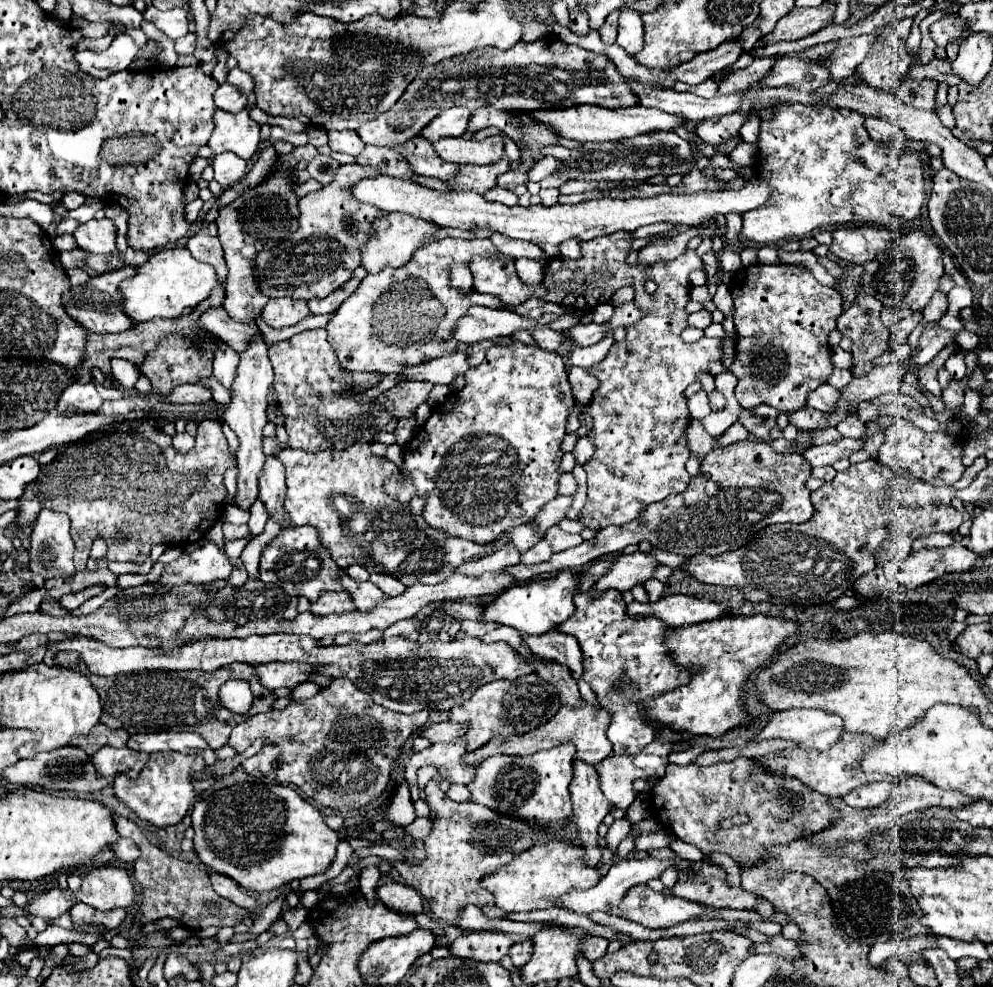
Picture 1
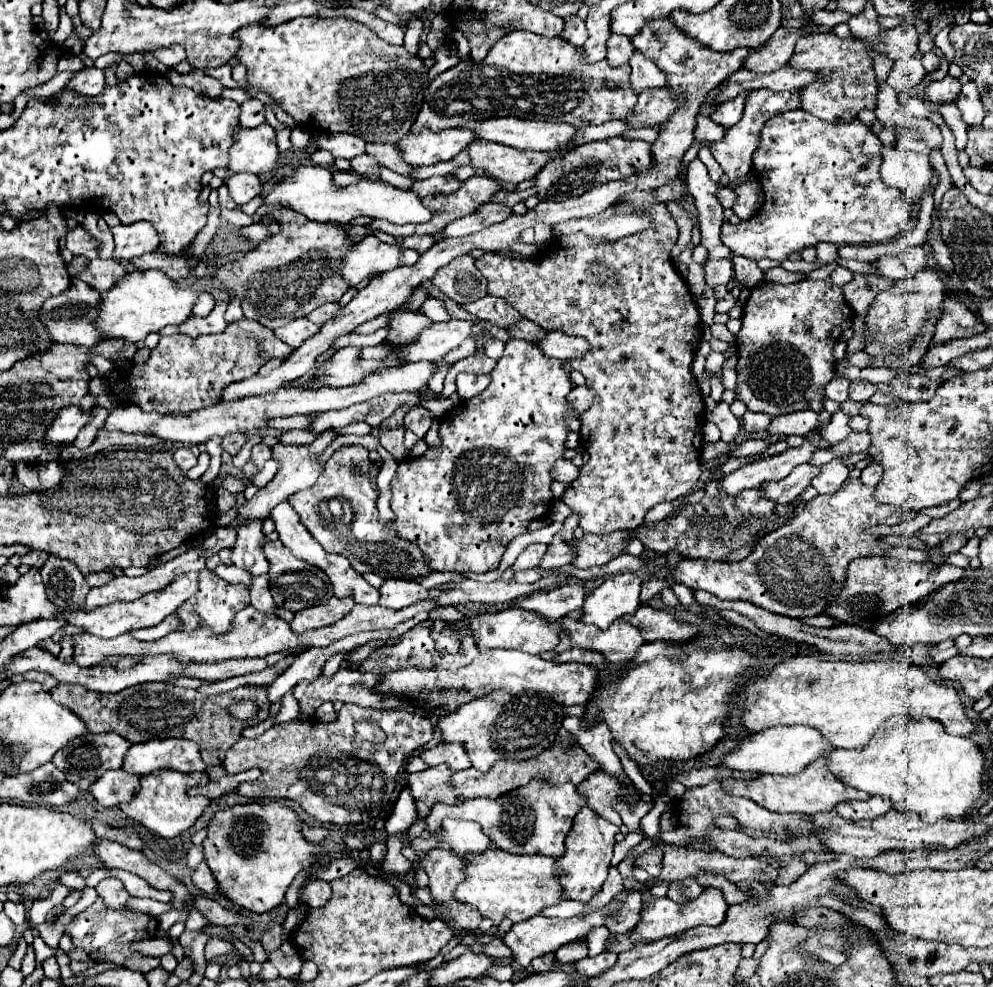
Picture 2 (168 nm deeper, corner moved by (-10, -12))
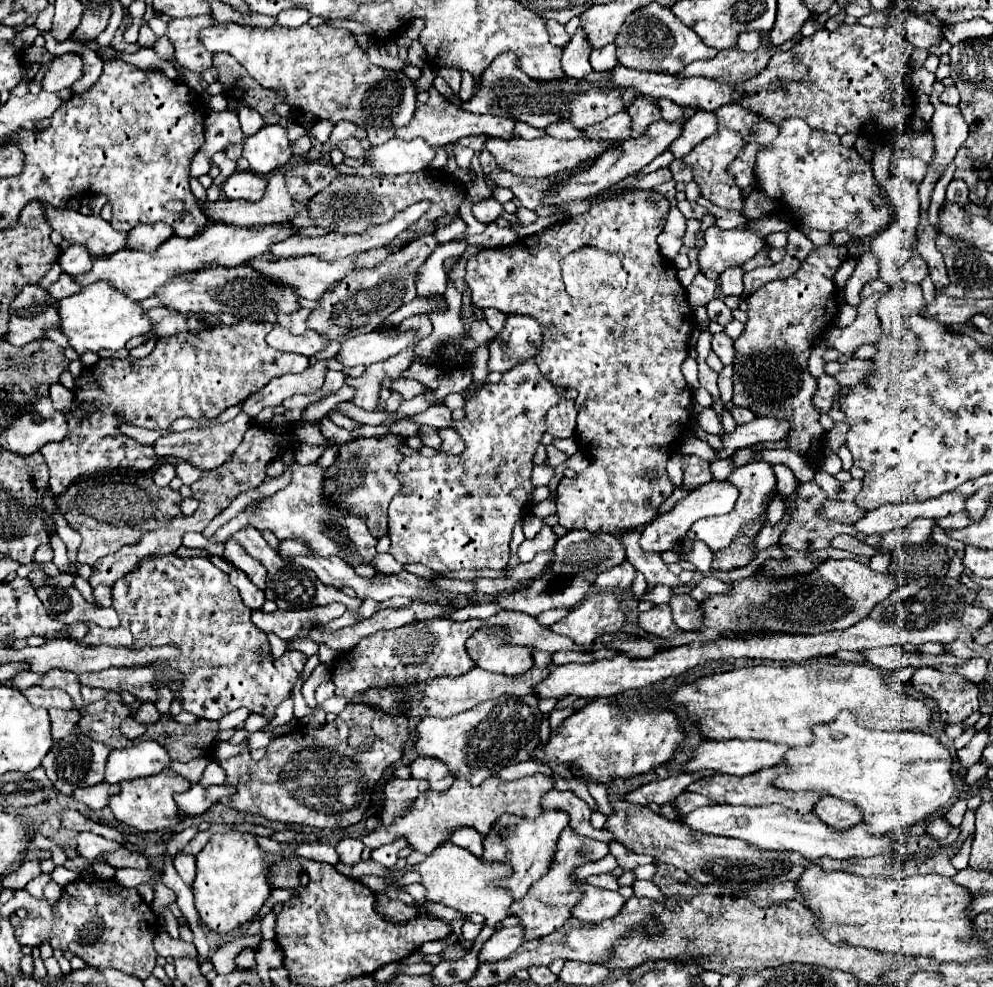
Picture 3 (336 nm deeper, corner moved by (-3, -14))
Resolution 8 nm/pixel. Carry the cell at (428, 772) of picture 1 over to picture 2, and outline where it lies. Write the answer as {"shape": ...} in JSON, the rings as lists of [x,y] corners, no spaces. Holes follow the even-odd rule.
{"shape":[[[532,779],[526,787],[518,787],[514,791],[508,791],[496,799],[476,797],[462,801],[454,807],[448,807],[444,803],[436,803],[428,815],[428,831],[436,831],[444,817],[452,819],[464,819],[464,821],[478,821],[482,825],[484,835],[490,837],[490,841],[508,853],[540,853],[540,855],[554,855],[560,857],[566,851],[564,839],[568,831],[572,829],[572,821],[580,809],[580,805],[586,803],[586,797],[572,785],[552,785],[542,779]]]}

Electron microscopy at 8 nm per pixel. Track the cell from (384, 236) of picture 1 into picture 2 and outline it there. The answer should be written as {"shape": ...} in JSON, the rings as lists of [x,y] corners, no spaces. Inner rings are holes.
{"shape":[[[368,235],[356,243],[352,251],[348,251],[340,275],[350,281],[350,285],[358,285],[364,279],[372,279],[374,271],[384,273],[388,269],[400,267],[402,251],[404,247],[398,243],[388,245],[378,241],[374,235]]]}

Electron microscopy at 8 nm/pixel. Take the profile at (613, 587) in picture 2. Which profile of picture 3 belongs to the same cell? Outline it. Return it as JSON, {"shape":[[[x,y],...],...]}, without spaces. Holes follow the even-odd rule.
{"shape":[[[593,593],[567,617],[549,625],[557,635],[565,635],[583,647],[593,647],[595,639],[605,633],[617,633],[625,621],[615,593]]]}

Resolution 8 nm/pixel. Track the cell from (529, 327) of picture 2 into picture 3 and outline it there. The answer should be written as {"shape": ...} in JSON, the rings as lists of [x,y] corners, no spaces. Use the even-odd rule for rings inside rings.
{"shape":[[[493,307],[483,309],[483,315],[485,315],[485,321],[487,321],[487,323],[493,327],[493,331],[495,331],[495,333],[499,333],[501,325],[505,325],[505,319],[507,319],[507,315],[505,315],[503,311],[493,309]]]}

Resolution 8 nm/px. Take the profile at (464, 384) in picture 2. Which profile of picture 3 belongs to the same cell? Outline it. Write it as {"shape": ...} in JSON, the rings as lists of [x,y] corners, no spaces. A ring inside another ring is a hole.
{"shape":[[[509,315],[501,333],[489,345],[489,372],[504,373],[519,362],[534,357],[541,349],[541,325],[533,317]]]}

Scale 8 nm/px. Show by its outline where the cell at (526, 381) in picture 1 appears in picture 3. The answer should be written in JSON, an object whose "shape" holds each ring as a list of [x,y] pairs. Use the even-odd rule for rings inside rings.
{"shape":[[[527,359],[525,363],[519,363],[517,367],[513,367],[511,371],[507,371],[503,375],[503,379],[495,385],[483,385],[479,389],[479,393],[467,401],[465,413],[467,419],[465,421],[455,421],[455,431],[465,439],[467,449],[461,455],[445,455],[445,453],[437,453],[435,457],[427,459],[427,457],[405,457],[401,467],[399,467],[399,479],[405,485],[403,495],[393,497],[391,505],[389,505],[389,537],[391,537],[391,547],[389,553],[399,561],[399,563],[423,563],[427,567],[431,567],[433,571],[439,573],[449,573],[449,571],[459,571],[459,569],[505,569],[507,567],[507,559],[509,559],[509,543],[511,543],[511,531],[517,523],[517,519],[521,517],[523,507],[531,501],[531,493],[533,493],[533,483],[531,483],[531,469],[533,469],[533,455],[539,447],[539,439],[545,433],[545,413],[559,401],[559,391],[553,383],[549,383],[547,379],[543,379],[537,363],[533,359]]]}

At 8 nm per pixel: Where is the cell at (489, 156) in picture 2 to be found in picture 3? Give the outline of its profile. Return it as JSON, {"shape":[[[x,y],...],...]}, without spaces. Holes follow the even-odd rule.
{"shape":[[[541,137],[541,139],[533,139],[533,141],[525,141],[525,139],[489,139],[485,143],[485,149],[489,149],[495,157],[495,161],[521,177],[553,177],[557,173],[563,171],[571,171],[579,165],[583,165],[589,159],[597,159],[601,157],[605,151],[615,149],[619,145],[619,141],[589,141],[589,139],[571,139],[571,141],[561,141],[555,137]]]}

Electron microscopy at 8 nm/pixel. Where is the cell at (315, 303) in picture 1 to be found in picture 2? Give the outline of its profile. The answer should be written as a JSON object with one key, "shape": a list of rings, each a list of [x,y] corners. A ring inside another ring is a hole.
{"shape":[[[324,303],[324,305],[320,305],[318,309],[314,309],[314,311],[308,315],[308,319],[314,321],[316,325],[324,325],[328,319],[332,319],[334,315],[338,315],[340,311],[342,311],[342,305],[340,305],[340,303]]]}

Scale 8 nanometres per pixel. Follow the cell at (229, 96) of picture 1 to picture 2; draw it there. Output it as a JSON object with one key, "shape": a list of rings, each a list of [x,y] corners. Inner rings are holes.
{"shape":[[[248,99],[244,103],[240,103],[240,125],[242,127],[256,127],[260,123],[264,123],[264,113],[266,113],[266,107],[262,105],[262,101],[258,99]]]}

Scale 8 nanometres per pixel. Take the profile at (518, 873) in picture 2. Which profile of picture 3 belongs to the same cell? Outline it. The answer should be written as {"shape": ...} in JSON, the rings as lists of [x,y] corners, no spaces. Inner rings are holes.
{"shape":[[[445,841],[431,855],[427,855],[425,861],[413,865],[413,871],[417,871],[421,875],[421,885],[427,889],[427,893],[425,893],[427,903],[453,907],[453,909],[461,911],[463,915],[481,913],[485,917],[487,925],[495,925],[497,921],[503,921],[505,917],[509,917],[509,907],[511,907],[513,899],[509,897],[507,891],[489,887],[489,883],[493,879],[509,875],[509,867],[505,867],[505,865],[499,865],[499,863],[485,865],[469,851]]]}

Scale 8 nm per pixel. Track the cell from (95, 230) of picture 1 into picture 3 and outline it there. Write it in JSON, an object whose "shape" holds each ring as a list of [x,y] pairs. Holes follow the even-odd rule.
{"shape":[[[167,223],[137,225],[127,235],[129,235],[129,249],[149,253],[149,251],[157,251],[173,235],[173,227]]]}

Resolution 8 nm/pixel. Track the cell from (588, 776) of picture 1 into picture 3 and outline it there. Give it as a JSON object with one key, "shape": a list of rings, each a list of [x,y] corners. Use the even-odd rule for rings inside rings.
{"shape":[[[565,827],[559,841],[557,841],[557,851],[555,857],[549,865],[549,871],[529,887],[527,895],[519,901],[511,903],[511,915],[519,917],[519,925],[525,929],[525,941],[531,939],[539,939],[545,937],[549,933],[553,933],[557,927],[561,927],[569,917],[571,917],[571,909],[577,905],[577,901],[581,899],[581,891],[579,891],[579,881],[571,879],[569,875],[583,863],[589,861],[599,861],[609,853],[607,843],[589,839],[589,837],[581,837],[575,835],[571,831],[571,827]]]}

